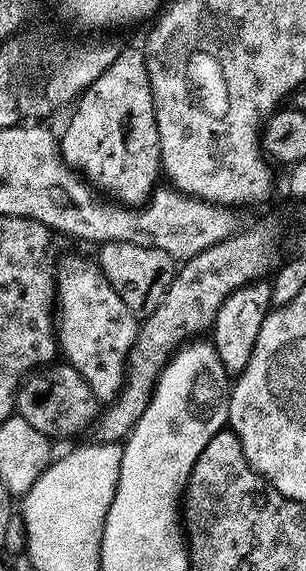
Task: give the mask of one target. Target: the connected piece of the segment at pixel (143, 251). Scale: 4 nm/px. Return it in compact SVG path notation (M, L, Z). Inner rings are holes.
M107 242L100 250L99 265L111 288L119 292L119 300L127 304L127 308L137 319L143 320L151 316L151 312L155 312L155 308L163 304L163 296L167 296L167 288L171 288L171 280L177 275L178 263L159 248L130 242Z

